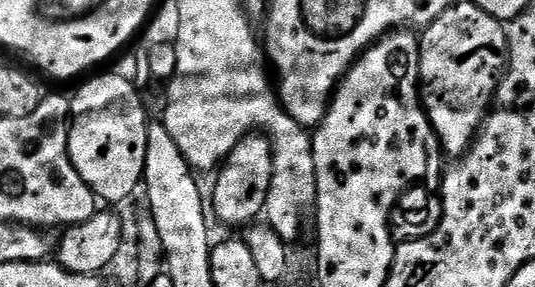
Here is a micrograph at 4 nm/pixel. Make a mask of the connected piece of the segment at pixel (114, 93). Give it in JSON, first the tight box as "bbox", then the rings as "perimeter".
{"bbox":[67,76,149,204],"perimeter":[[[95,76],[70,101],[67,153],[77,174],[100,201],[115,204],[140,187],[143,179],[149,118],[134,83],[123,76]]]}

